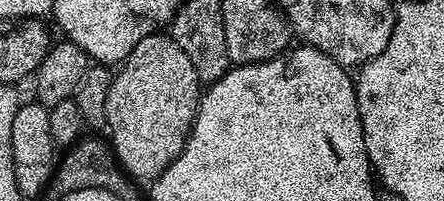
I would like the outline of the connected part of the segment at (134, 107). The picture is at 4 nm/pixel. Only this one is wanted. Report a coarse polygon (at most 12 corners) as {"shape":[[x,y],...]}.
{"shape":[[168,33],[116,71],[108,141],[126,174],[183,152],[203,84]]}

